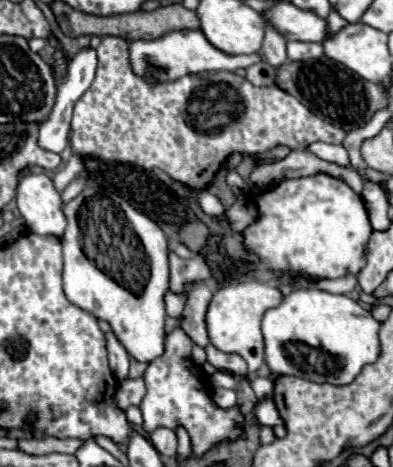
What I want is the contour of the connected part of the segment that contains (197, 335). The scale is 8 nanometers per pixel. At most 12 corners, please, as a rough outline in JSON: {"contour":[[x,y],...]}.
{"contour":[[208,282],[188,292],[180,326],[198,346],[210,344]]}

